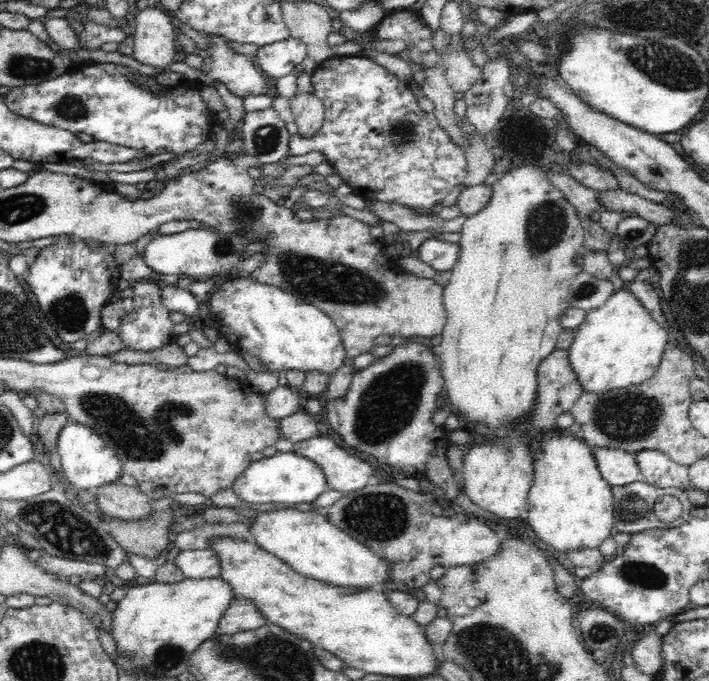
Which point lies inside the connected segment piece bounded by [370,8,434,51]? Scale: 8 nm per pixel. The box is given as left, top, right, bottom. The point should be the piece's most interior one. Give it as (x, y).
(402, 24)

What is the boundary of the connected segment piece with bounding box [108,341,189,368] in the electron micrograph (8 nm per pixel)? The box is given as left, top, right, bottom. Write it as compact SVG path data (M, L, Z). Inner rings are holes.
M175 341L162 345L156 350L130 350L124 348L108 354L112 361L124 364L166 364L171 368L184 366L189 358L185 349L182 349Z

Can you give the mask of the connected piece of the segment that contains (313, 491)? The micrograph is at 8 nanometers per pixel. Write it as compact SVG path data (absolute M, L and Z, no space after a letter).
M294 452L275 453L251 464L236 478L232 488L243 503L290 504L314 503L328 488L325 472L308 458Z

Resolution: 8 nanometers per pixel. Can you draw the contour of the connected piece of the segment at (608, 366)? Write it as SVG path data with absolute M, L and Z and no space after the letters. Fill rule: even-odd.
M620 289L598 309L587 311L568 347L570 365L582 383L582 392L623 389L646 382L655 373L671 339L670 331L652 318L634 293Z

